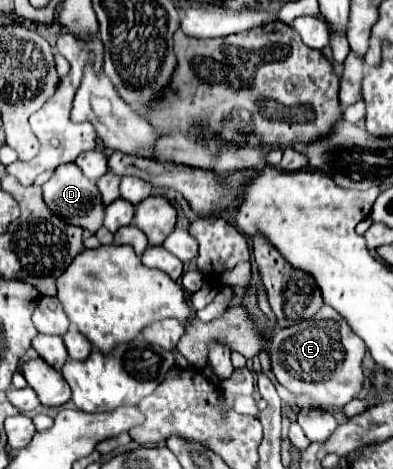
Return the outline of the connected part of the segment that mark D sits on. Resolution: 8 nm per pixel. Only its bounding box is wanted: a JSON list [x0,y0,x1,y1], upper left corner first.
[43,164,105,234]

